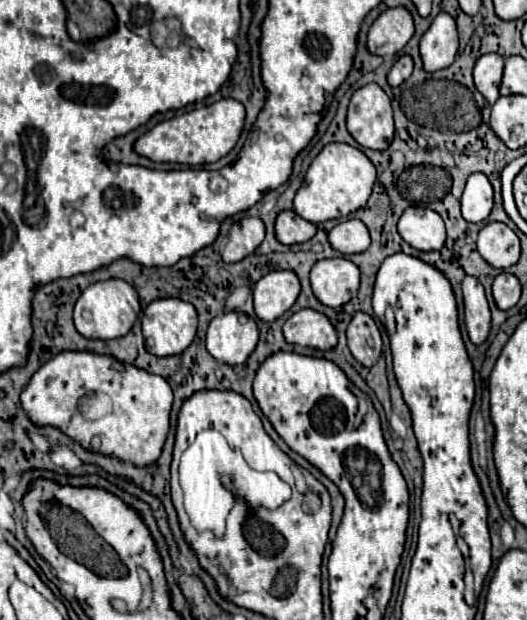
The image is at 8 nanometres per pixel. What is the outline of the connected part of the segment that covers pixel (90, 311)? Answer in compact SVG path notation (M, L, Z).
M106 280L96 282L82 292L82 296L74 306L74 324L84 338L112 340L126 336L134 326L138 314L140 314L140 302L134 288L124 280Z

